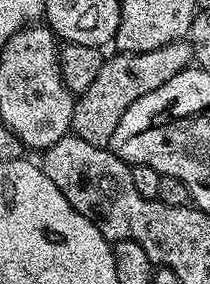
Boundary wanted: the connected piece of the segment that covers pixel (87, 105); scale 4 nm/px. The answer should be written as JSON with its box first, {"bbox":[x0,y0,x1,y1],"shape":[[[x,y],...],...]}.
{"bbox":[71,39,194,147],"shape":[[[188,39],[168,43],[158,51],[117,52],[115,56],[109,56],[105,60],[94,83],[90,83],[90,87],[86,87],[86,91],[76,97],[71,132],[77,137],[86,139],[86,143],[94,147],[111,146],[114,130],[118,128],[118,122],[122,120],[122,115],[126,115],[129,107],[133,103],[138,103],[142,95],[150,95],[150,91],[158,91],[162,83],[174,79],[174,75],[189,68],[194,61],[192,42]]]}

